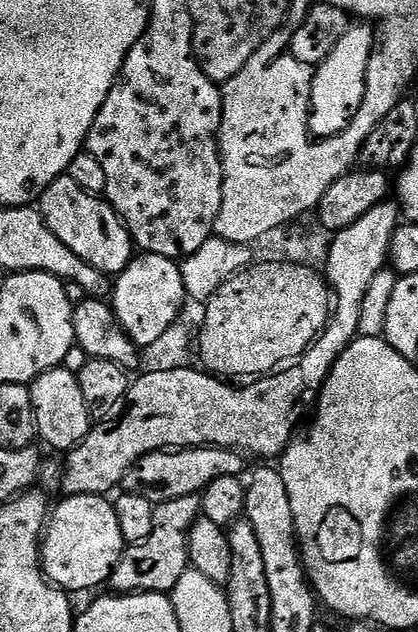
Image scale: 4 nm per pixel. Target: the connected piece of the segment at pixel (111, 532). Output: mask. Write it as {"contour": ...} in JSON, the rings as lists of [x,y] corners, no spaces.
{"contour":[[[73,493],[51,510],[42,534],[40,563],[45,577],[59,589],[75,595],[83,589],[96,589],[111,578],[124,554],[126,542],[118,524],[115,504],[107,496]]]}

